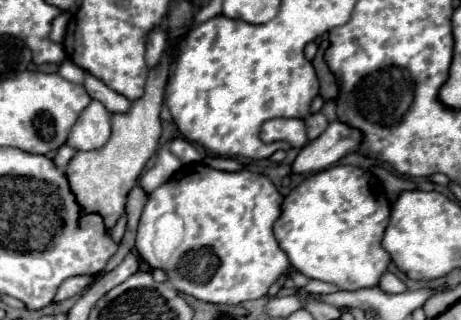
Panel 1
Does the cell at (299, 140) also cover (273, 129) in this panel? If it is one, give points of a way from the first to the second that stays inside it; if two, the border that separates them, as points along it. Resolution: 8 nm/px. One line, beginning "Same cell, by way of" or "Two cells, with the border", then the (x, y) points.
Same cell, by way of (285, 132)

